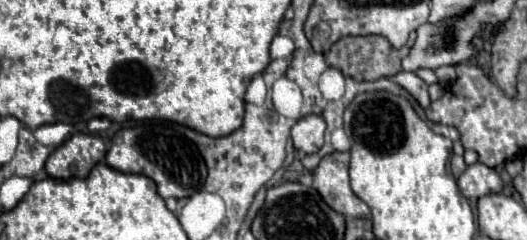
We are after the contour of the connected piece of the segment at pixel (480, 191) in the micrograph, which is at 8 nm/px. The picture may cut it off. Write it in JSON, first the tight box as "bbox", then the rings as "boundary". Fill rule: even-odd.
{"bbox":[457,163,501,199],"boundary":[[[475,163],[465,169],[465,173],[457,179],[461,193],[471,199],[471,197],[483,197],[489,193],[499,193],[501,191],[501,179],[495,173],[495,169]]]}

